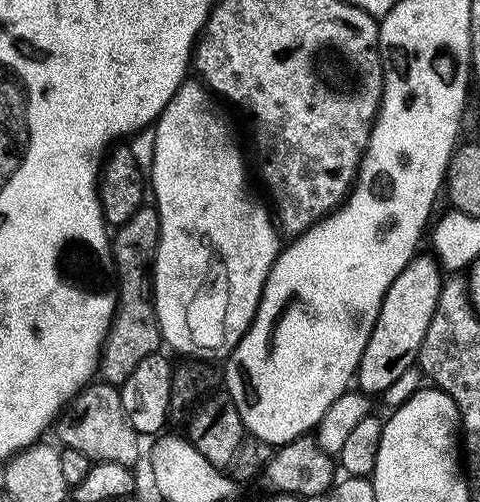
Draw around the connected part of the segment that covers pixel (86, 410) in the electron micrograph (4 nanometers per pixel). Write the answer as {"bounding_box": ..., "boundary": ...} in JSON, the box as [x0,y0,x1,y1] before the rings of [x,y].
{"bounding_box":[53,383,141,466],"boundary":[[[91,383],[80,389],[54,422],[53,433],[59,436],[58,444],[81,451],[93,463],[104,461],[134,466],[139,457],[141,435],[135,430],[133,423],[129,423],[125,407],[121,407],[118,388],[106,383],[95,384]]]}

